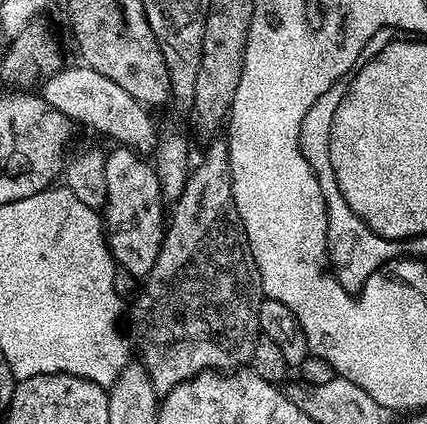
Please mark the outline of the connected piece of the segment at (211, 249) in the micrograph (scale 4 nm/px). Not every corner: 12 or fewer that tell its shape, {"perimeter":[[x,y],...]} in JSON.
{"perimeter":[[228,139],[191,167],[131,303],[157,395],[235,372],[260,273]]}

